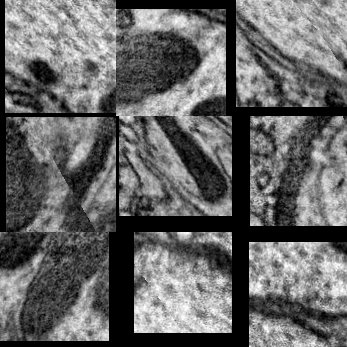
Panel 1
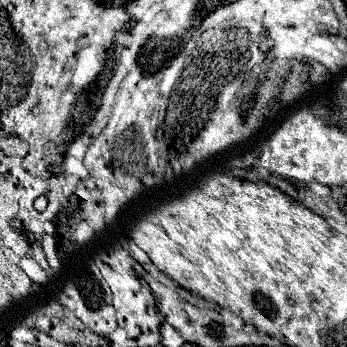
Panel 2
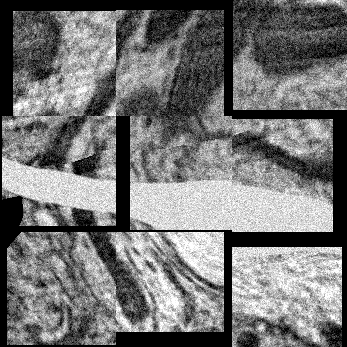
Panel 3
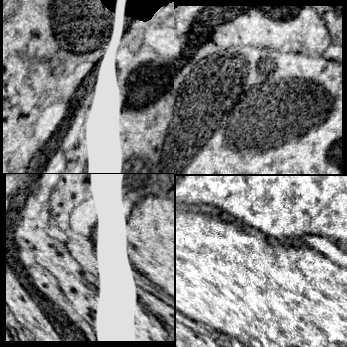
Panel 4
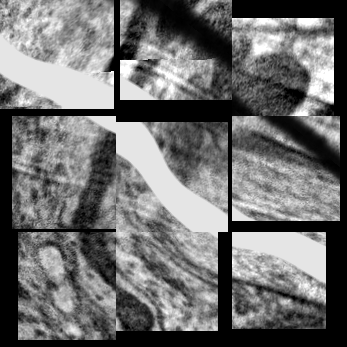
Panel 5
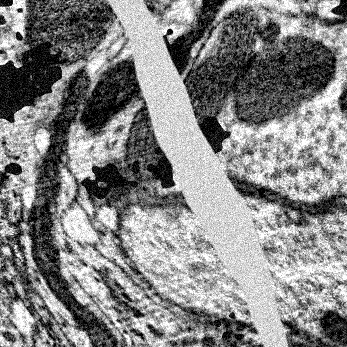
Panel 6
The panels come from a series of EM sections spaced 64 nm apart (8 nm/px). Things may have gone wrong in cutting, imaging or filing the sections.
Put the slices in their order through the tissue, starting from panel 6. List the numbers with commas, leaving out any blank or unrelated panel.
6, 5, 4, 3, 2, 1

